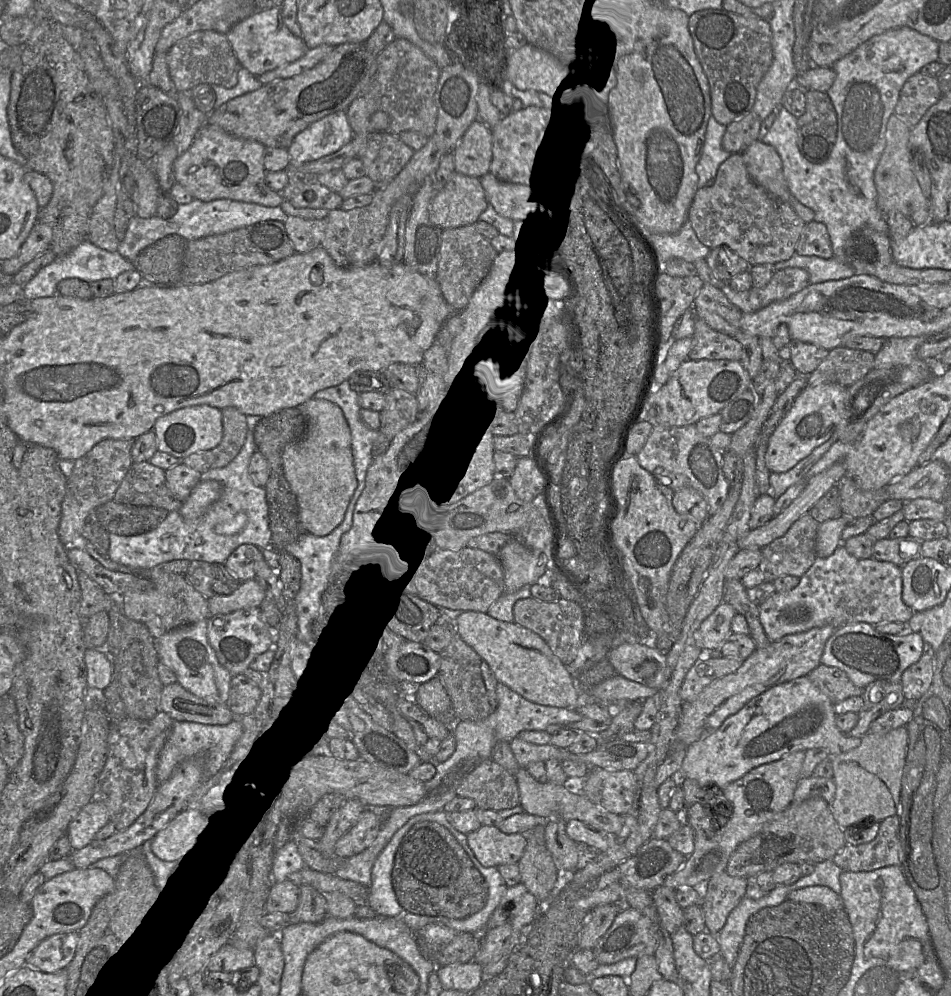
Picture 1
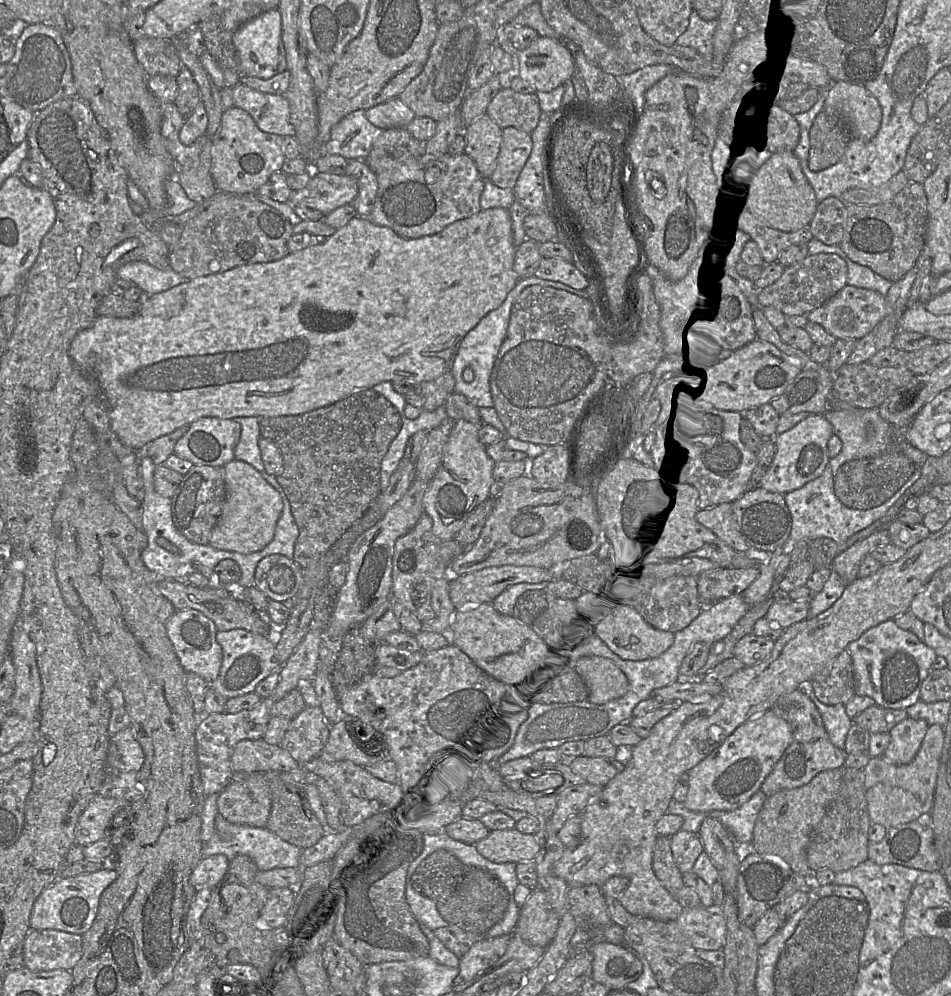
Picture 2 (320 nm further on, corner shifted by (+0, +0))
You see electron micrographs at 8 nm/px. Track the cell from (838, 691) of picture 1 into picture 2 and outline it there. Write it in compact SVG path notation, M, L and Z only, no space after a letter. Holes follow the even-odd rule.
M843 651L810 683L812 693L826 705L846 705L856 693L853 661L848 651Z

